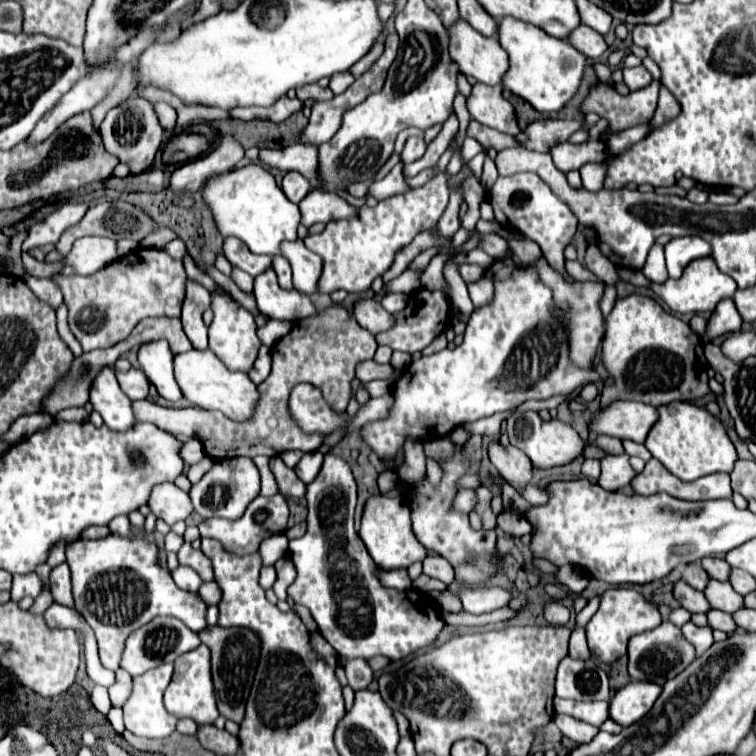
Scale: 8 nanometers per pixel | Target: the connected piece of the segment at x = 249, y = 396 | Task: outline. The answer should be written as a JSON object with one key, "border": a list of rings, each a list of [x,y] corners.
{"border":[[[191,349],[185,353],[175,353],[173,357],[173,371],[177,385],[181,389],[181,395],[191,403],[201,409],[211,409],[211,411],[221,411],[229,419],[249,419],[253,415],[253,405],[257,403],[257,385],[247,377],[247,373],[239,371],[229,371],[215,353],[209,349]]]}

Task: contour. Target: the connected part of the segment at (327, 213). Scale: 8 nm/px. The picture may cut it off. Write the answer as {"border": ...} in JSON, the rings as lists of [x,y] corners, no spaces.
{"border":[[[313,189],[305,195],[305,199],[301,199],[299,211],[301,211],[301,223],[305,227],[311,227],[313,223],[329,223],[333,219],[353,217],[357,213],[357,207],[347,203],[337,193]]]}

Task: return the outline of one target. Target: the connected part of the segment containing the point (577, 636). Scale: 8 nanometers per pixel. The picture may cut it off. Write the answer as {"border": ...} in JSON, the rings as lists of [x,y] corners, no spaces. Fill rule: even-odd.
{"border":[[[575,629],[571,633],[571,639],[569,639],[569,657],[573,659],[589,659],[589,649],[587,649],[587,643],[585,643],[585,631],[583,629]]]}

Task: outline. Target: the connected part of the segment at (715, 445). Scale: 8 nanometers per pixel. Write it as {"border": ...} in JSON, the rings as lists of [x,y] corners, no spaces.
{"border":[[[673,401],[657,407],[657,415],[659,419],[651,427],[645,439],[645,447],[681,481],[695,481],[703,475],[733,471],[733,465],[737,461],[735,447],[721,421],[713,417],[707,409],[685,401]]]}

